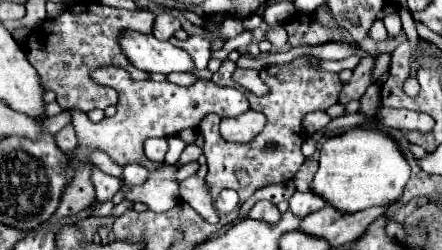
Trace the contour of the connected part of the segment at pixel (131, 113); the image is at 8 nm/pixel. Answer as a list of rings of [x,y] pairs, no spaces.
[[[104,66],[94,70],[94,80],[100,86],[110,86],[118,92],[118,104],[116,114],[112,118],[104,118],[98,124],[92,124],[86,114],[80,114],[78,110],[72,112],[72,124],[76,128],[76,136],[80,142],[80,148],[72,156],[72,168],[78,168],[82,162],[88,162],[88,152],[92,150],[104,150],[108,156],[112,156],[120,166],[126,166],[130,162],[138,162],[150,170],[156,170],[156,164],[144,156],[144,140],[152,136],[176,136],[184,128],[196,128],[202,120],[202,116],[218,114],[220,118],[226,116],[238,116],[248,110],[246,94],[236,88],[220,88],[212,80],[198,80],[196,84],[182,88],[172,82],[134,82],[126,70],[120,66]]]

